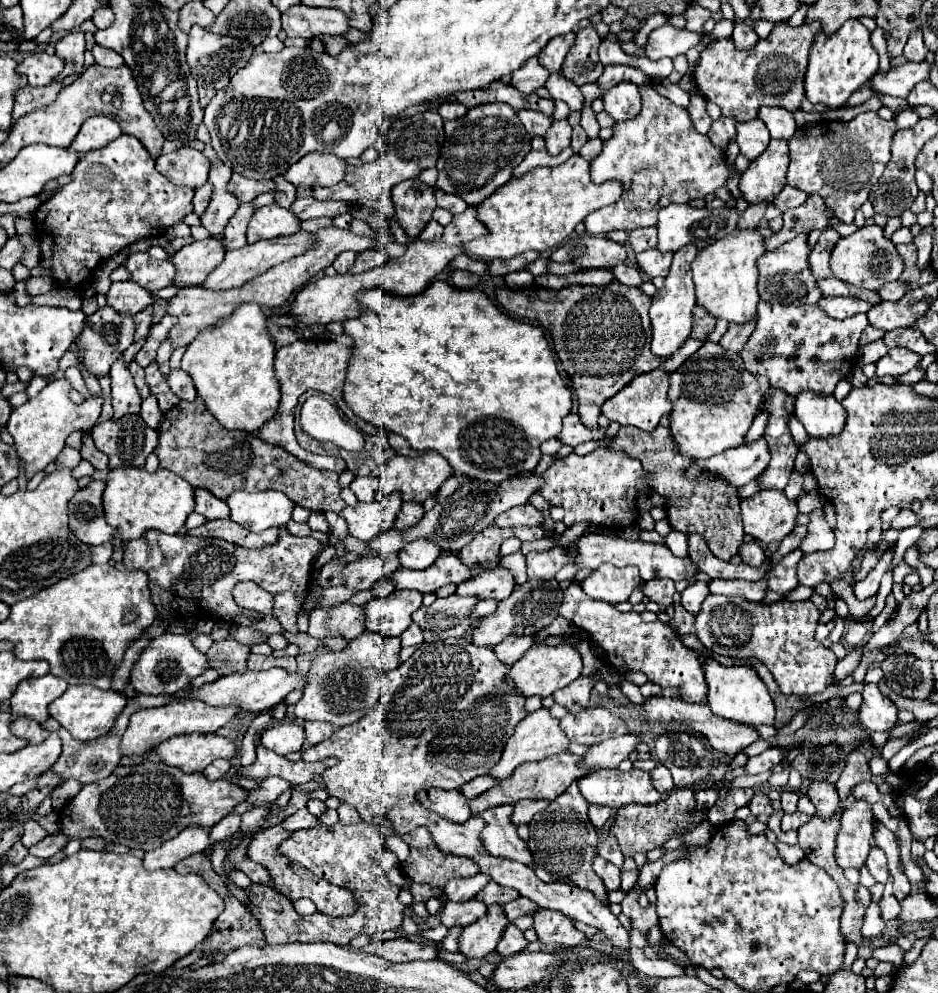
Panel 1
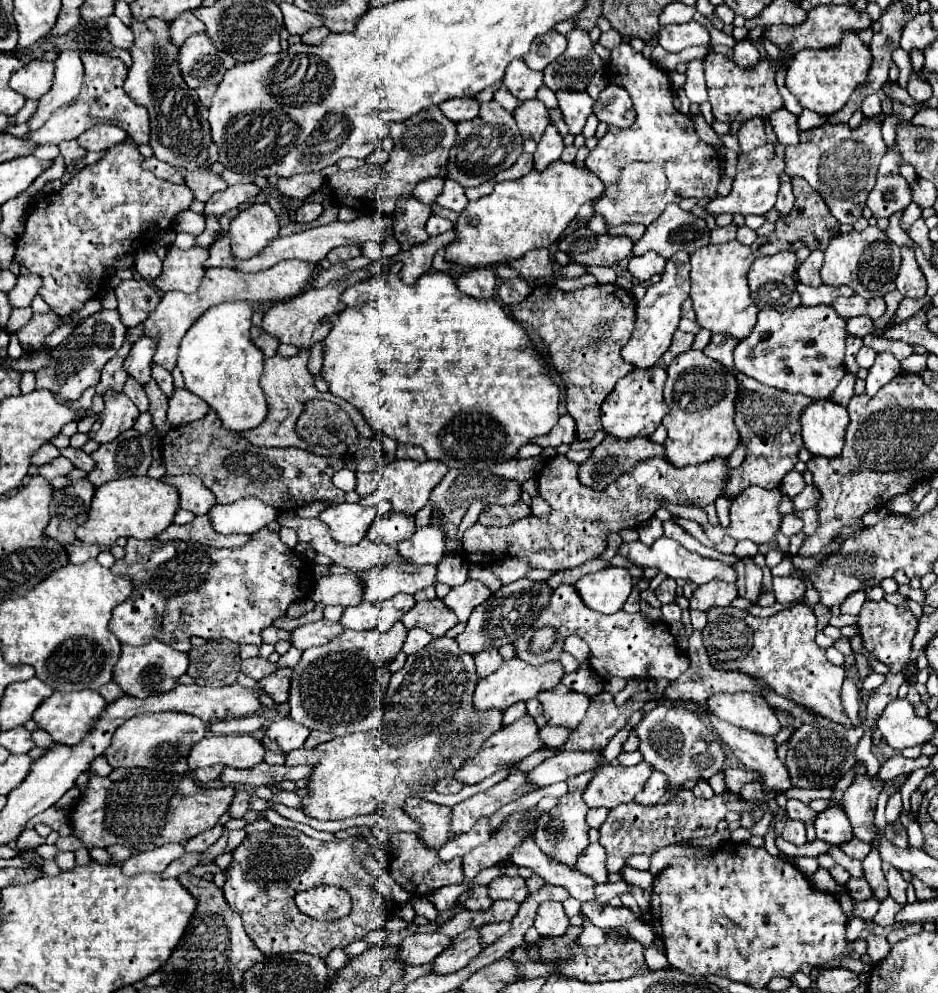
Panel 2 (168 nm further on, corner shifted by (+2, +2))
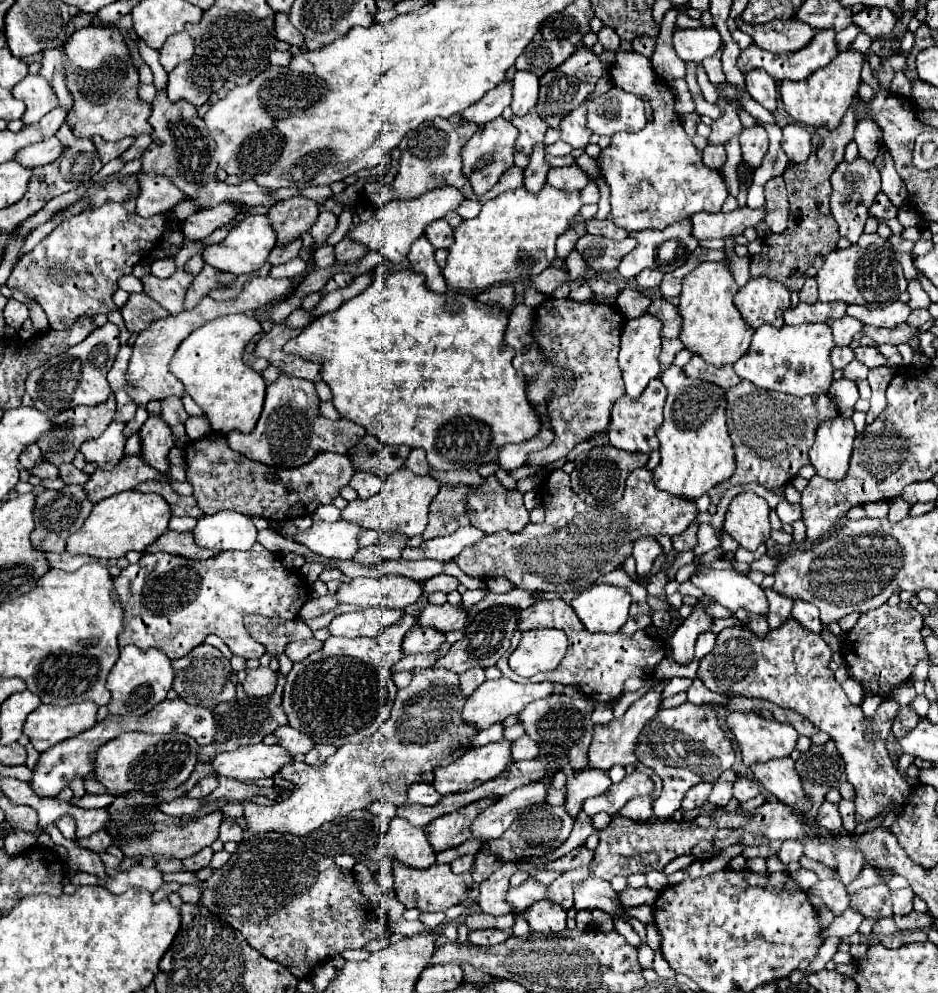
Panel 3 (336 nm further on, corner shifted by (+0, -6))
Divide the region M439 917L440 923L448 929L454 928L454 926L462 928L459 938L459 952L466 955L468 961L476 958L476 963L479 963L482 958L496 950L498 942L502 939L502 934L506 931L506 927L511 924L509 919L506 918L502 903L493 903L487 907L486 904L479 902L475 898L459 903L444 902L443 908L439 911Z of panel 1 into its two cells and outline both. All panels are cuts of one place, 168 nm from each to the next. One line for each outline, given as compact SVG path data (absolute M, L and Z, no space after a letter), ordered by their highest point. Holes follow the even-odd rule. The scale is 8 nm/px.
M475 898L459 903L444 902L443 908L439 911L439 919L440 923L448 929L454 928L454 926L460 926L463 929L478 921L480 917L486 914L486 911L486 904Z
M493 903L487 907L484 916L462 929L459 938L459 952L466 955L468 961L476 958L475 962L479 963L482 958L496 950L498 942L502 939L502 934L505 933L506 927L510 924L509 919L506 918L503 904Z

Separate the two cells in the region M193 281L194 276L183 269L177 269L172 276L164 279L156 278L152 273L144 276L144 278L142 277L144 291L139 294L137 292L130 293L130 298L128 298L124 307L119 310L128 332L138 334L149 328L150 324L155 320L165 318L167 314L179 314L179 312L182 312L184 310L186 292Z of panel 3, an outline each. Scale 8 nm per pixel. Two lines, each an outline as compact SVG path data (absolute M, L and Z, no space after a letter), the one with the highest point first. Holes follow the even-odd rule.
M177 269L169 278L156 278L152 273L142 277L143 292L151 300L166 308L168 314L179 314L184 310L186 292L194 281L194 276Z
M145 292L129 294L128 301L119 310L128 332L140 333L150 327L155 320L167 316L166 308L151 300Z

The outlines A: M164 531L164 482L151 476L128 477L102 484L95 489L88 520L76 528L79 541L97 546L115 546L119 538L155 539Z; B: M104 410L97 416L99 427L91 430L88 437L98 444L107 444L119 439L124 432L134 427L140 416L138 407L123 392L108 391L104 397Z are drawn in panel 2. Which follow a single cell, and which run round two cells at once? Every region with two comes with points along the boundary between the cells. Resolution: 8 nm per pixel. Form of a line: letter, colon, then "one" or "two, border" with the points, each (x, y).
A: one
B: one

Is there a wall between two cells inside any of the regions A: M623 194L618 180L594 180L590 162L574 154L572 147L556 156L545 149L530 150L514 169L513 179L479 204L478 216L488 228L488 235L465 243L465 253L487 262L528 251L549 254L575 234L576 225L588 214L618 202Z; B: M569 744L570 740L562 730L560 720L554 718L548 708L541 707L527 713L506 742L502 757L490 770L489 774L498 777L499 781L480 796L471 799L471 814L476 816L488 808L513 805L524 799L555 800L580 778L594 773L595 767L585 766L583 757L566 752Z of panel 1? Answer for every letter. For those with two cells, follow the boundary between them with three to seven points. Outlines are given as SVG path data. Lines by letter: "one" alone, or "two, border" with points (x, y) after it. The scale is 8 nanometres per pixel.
A: two, border (574, 154), (562, 163), (552, 166), (533, 167), (513, 179)
B: two, border (565, 751), (562, 750), (542, 761), (521, 763), (507, 777), (499, 781)

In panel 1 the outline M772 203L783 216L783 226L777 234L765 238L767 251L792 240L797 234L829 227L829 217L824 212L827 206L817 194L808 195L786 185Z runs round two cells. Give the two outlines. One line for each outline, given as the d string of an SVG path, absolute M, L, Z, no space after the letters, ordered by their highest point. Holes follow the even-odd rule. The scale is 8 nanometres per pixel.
M784 186L778 197L774 198L773 205L778 209L779 213L784 213L789 208L796 208L804 204L808 199L808 194L802 190L797 190L792 186Z
M817 194L808 195L804 204L796 208L789 208L781 213L783 226L777 234L771 238L765 238L766 250L777 248L781 243L792 240L797 234L809 233L814 229L826 229L829 227L829 217L825 215L827 206Z

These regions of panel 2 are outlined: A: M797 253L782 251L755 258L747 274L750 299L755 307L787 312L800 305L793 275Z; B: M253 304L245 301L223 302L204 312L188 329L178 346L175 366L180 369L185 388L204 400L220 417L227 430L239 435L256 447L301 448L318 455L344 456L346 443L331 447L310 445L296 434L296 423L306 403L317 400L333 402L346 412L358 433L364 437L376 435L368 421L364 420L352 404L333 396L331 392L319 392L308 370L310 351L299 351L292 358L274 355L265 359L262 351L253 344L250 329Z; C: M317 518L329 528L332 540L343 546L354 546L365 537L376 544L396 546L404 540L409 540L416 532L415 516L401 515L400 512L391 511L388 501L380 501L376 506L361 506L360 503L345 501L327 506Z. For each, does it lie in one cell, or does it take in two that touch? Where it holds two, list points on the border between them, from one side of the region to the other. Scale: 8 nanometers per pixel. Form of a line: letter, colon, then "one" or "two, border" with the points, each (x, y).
A: one
B: two, border (265, 359), (259, 377), (259, 387), (266, 398), (265, 415), (256, 427), (239, 433)
C: two, border (390, 511), (378, 515), (371, 522), (365, 533), (366, 536)

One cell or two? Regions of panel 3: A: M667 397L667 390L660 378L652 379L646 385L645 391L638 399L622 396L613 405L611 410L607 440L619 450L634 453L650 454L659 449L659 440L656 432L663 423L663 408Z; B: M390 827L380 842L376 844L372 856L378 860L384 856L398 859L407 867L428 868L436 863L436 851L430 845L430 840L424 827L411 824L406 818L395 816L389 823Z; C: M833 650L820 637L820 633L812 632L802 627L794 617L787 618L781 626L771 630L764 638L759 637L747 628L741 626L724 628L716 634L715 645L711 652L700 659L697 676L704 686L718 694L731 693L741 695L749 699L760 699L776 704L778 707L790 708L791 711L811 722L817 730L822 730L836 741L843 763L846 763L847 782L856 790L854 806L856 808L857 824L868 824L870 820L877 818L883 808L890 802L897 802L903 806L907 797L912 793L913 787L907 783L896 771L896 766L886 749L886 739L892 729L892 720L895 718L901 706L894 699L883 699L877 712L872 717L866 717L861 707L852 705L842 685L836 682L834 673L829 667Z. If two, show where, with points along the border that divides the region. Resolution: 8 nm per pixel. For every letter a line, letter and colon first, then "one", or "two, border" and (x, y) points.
A: one
B: one
C: one

